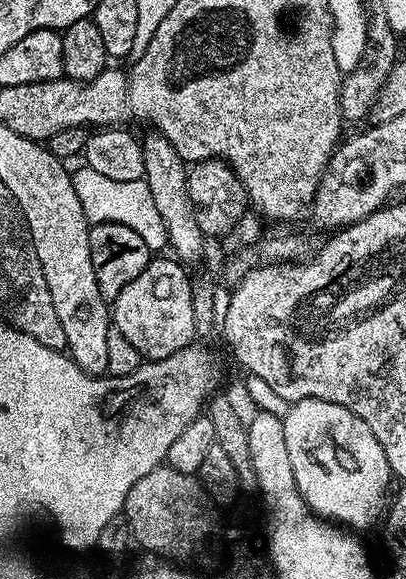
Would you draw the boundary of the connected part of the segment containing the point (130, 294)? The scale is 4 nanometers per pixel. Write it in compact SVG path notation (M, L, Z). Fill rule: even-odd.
M156 257L149 261L146 269L142 269L142 273L138 273L138 277L134 277L134 281L130 281L130 285L126 285L126 289L122 289L122 293L118 293L118 297L110 303L111 326L118 333L122 333L122 337L126 337L126 341L130 341L130 345L134 345L140 356L148 361L170 357L183 347L193 346L196 339L191 301L192 279L175 258L160 258L164 257Z

